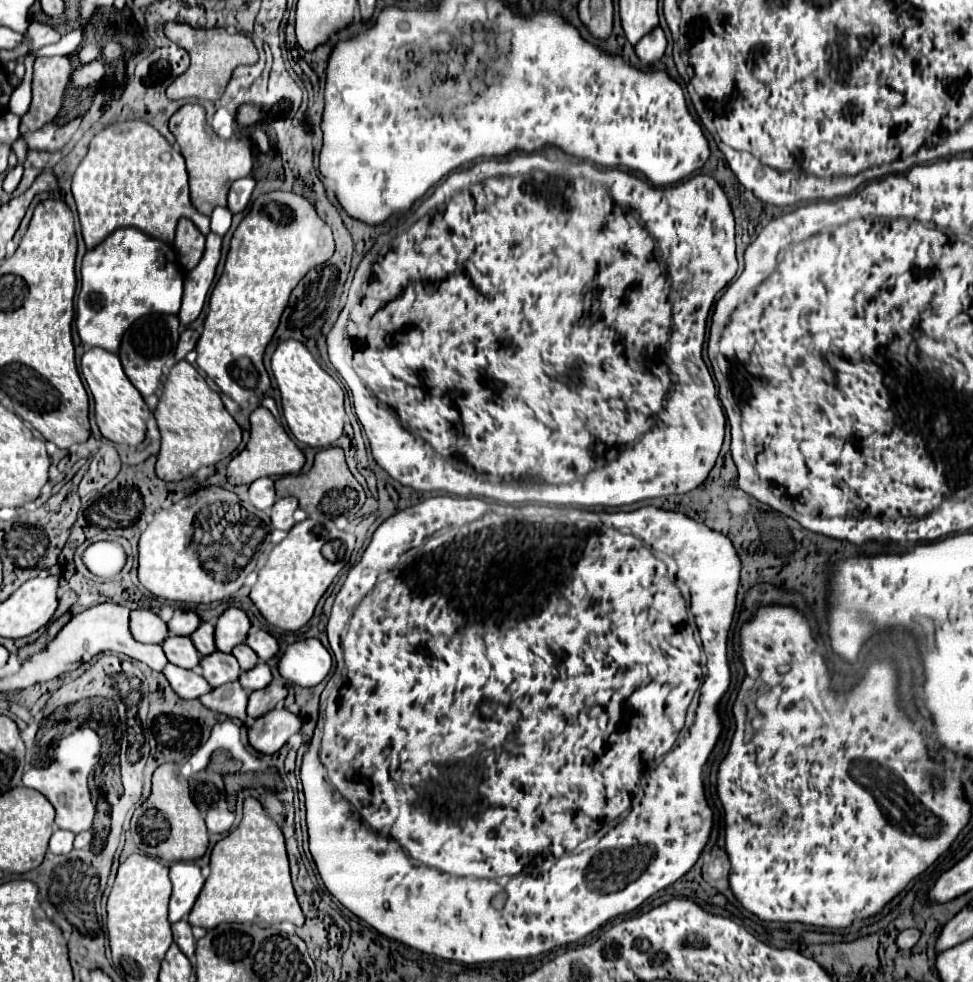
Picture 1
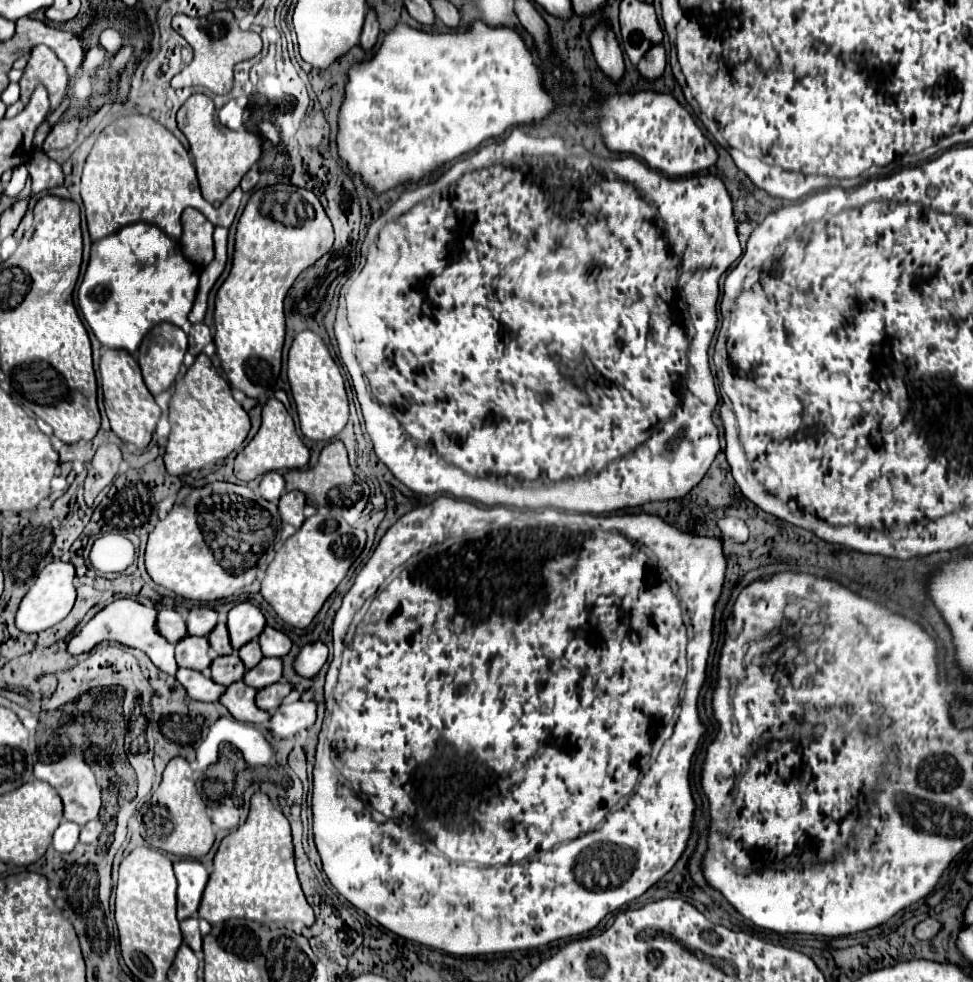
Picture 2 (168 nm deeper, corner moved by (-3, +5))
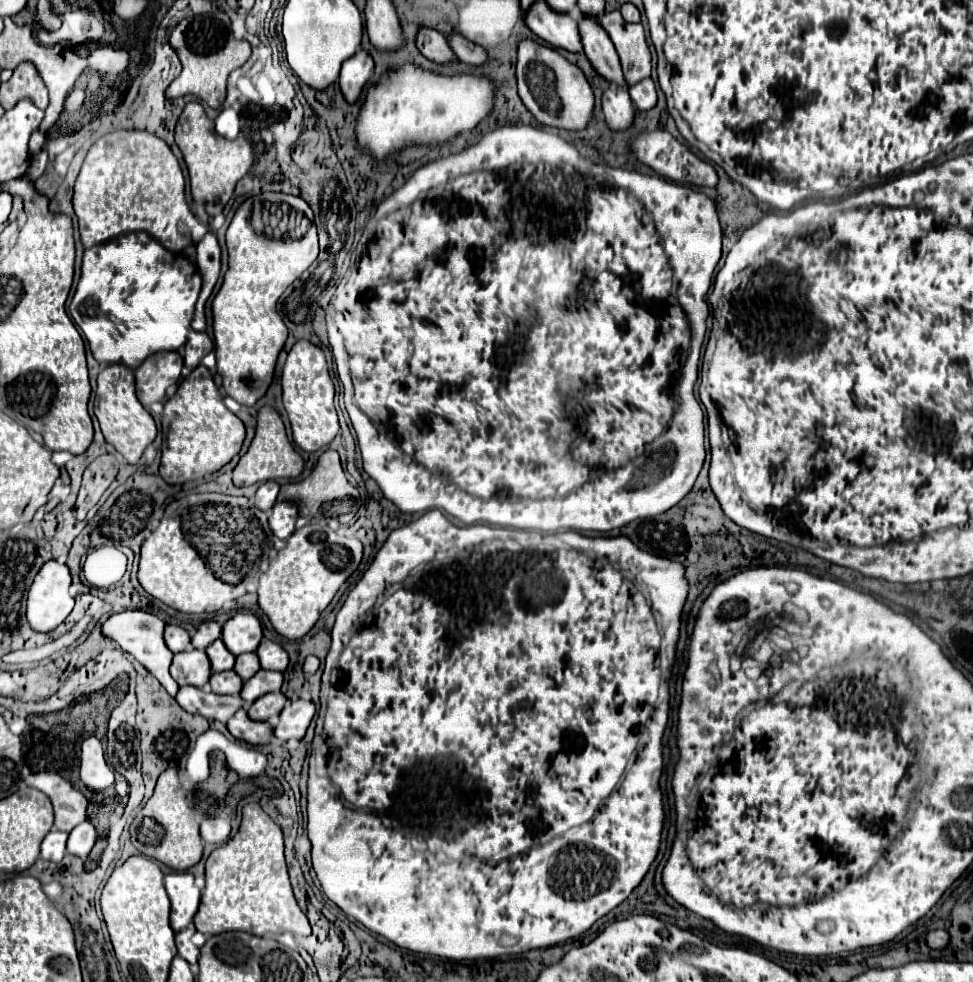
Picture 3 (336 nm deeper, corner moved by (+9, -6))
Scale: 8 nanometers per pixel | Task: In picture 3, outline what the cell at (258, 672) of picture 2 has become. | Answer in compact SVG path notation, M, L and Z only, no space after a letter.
M261 669L257 675L253 675L249 681L245 681L243 691L241 691L241 697L245 699L247 705L251 705L251 703L257 701L261 695L279 691L281 685L283 685L283 673Z

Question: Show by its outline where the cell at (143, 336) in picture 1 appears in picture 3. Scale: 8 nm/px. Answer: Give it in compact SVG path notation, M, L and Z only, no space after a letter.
M159 351L145 359L145 363L135 371L137 397L143 407L163 401L169 385L175 385L181 377L183 357L177 351Z

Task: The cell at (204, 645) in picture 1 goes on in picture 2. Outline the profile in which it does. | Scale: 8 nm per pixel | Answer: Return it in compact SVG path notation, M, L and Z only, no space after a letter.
M219 620L217 622L217 628L213 628L213 632L209 632L209 644L213 648L215 654L223 656L223 654L231 654L233 648L229 644L229 634L227 634L227 626L225 626L225 620Z

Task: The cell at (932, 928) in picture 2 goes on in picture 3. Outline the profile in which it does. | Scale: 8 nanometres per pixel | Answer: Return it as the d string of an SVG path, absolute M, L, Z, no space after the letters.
M945 929L939 931L929 931L927 933L927 945L933 949L943 949L949 943L949 933Z

